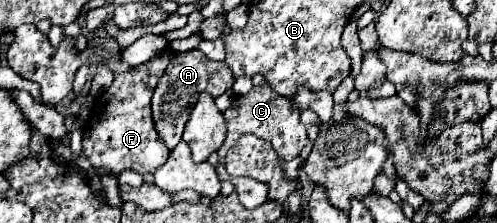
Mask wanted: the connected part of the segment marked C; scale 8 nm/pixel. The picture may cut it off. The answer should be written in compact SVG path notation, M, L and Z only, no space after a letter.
M267 83L253 87L243 97L237 97L223 115L225 115L225 123L227 123L227 137L225 137L225 143L221 145L221 149L217 151L219 153L217 173L221 179L229 179L229 175L225 171L225 153L227 153L227 149L231 149L235 145L237 137L241 137L243 133L255 133L257 137L263 137L265 141L269 141L283 161L291 161L293 157L297 157L307 139L307 131L299 123L299 111L295 111L291 107L291 99L277 95Z

